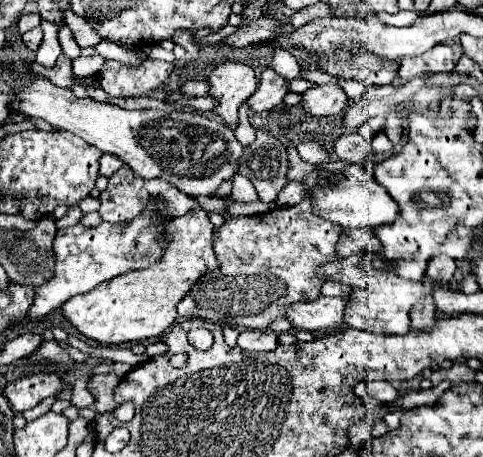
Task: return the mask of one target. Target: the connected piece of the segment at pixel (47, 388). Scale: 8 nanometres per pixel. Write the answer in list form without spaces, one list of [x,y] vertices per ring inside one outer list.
[[[39,372],[33,376],[23,376],[11,384],[7,384],[5,394],[11,402],[13,410],[29,410],[37,406],[41,400],[49,396],[57,396],[59,392],[67,390],[69,384],[55,372]]]

